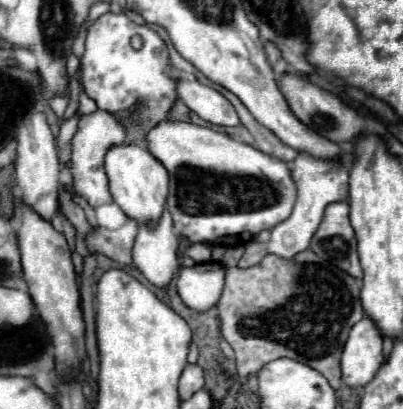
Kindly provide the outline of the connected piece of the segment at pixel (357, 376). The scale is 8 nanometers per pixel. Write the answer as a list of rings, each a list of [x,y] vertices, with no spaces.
[[[364,316],[352,326],[344,344],[342,382],[350,388],[368,384],[374,378],[374,372],[378,372],[382,360],[382,332],[372,318]]]

